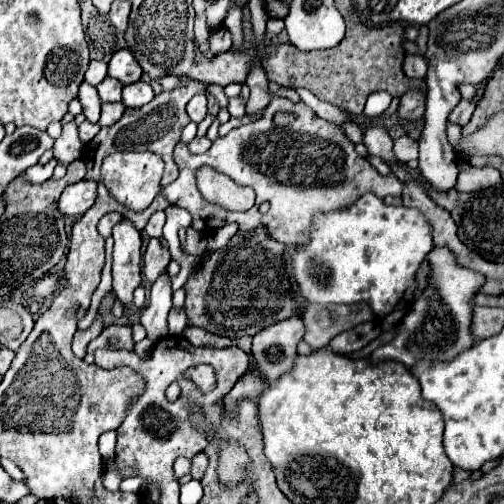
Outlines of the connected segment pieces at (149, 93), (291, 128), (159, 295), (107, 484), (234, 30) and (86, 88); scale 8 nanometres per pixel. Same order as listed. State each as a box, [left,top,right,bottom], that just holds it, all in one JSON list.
[[123,81,153,107],[161,97,401,245],[141,269,173,341],[103,460,124,491],[223,3,243,51],[79,83,101,123]]

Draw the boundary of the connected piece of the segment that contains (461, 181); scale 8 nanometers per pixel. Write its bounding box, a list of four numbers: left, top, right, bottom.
[457,167,501,191]

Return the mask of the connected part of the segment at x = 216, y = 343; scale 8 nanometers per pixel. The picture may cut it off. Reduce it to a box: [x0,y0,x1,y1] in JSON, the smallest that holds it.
[183,327,233,347]

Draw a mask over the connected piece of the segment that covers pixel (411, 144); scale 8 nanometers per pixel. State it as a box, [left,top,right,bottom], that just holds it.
[393,135,417,163]

